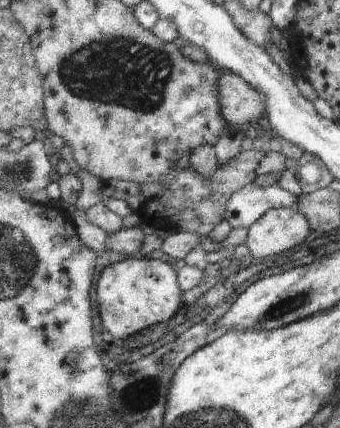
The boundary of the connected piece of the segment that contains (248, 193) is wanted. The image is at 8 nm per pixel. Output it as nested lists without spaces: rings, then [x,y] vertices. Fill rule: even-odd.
[[[249,183],[231,195],[226,204],[224,219],[232,228],[237,226],[249,228],[268,210],[283,207],[299,211],[297,196],[278,185],[261,187]]]

